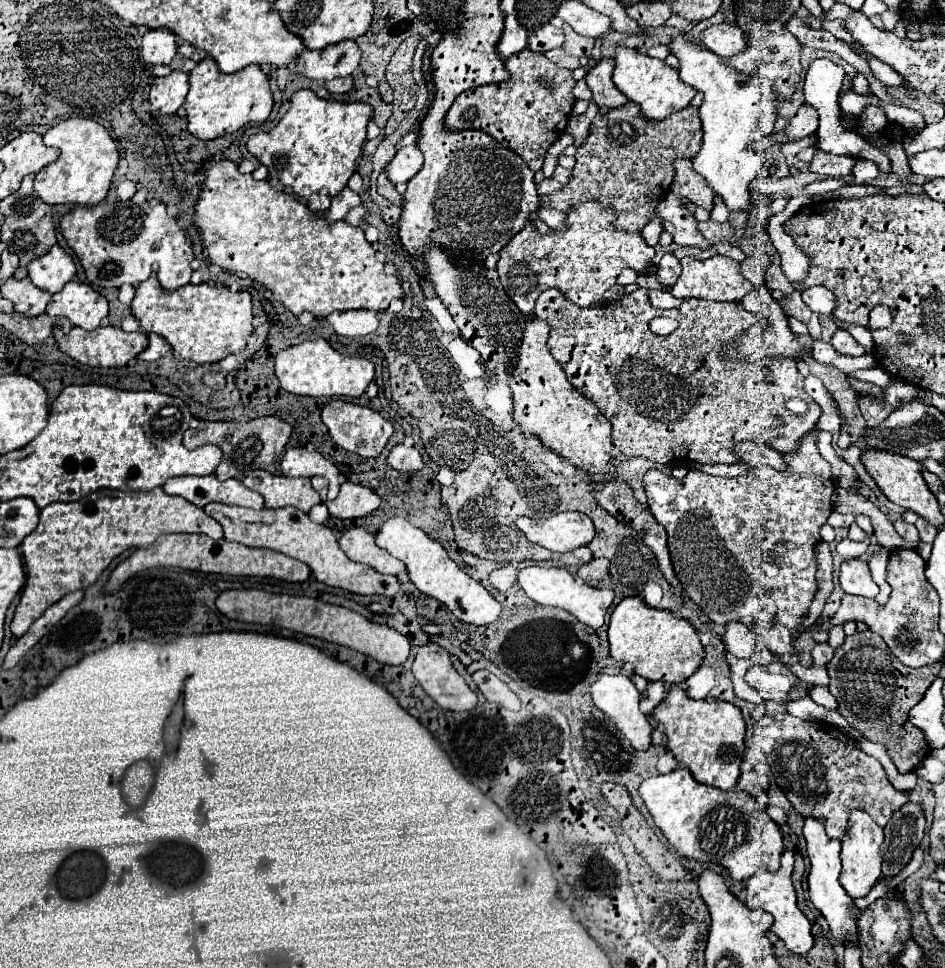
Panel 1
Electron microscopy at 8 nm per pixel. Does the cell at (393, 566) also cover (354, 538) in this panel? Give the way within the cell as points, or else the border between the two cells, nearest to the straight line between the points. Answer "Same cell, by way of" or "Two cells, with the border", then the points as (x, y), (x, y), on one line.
Same cell, by way of (371, 552)

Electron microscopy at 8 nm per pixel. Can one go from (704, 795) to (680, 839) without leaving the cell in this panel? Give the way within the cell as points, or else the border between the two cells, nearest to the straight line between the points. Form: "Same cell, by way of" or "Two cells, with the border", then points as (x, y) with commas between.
Same cell, by way of (686, 826)

